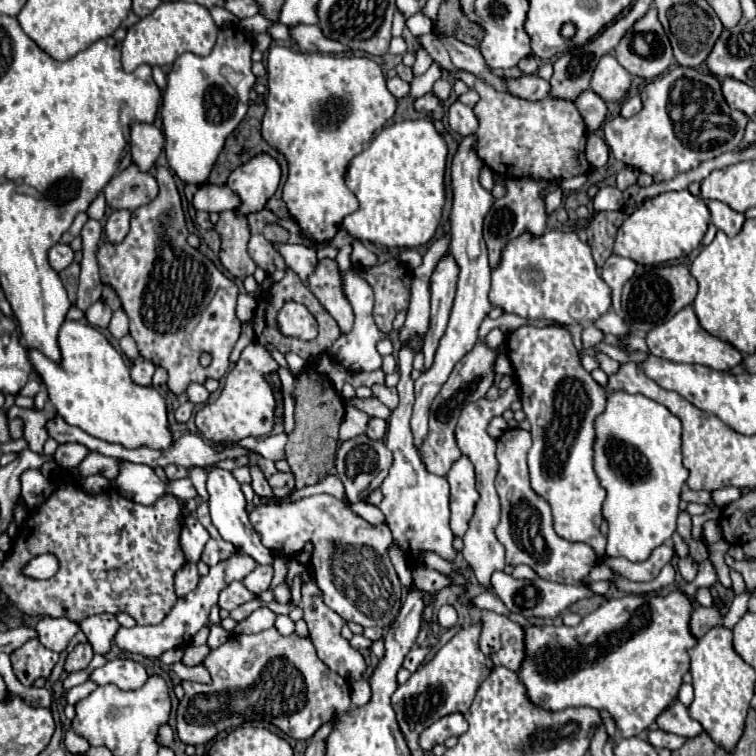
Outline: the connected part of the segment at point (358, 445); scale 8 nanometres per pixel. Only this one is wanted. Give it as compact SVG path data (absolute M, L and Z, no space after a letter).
M358 436L342 442L336 452L336 470L344 484L346 504L366 498L372 480L390 468L392 454L380 440L370 440L368 436Z

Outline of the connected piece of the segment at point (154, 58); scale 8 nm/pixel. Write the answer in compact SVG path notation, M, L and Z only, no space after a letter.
M168 2L160 4L150 16L142 18L138 24L128 28L128 34L122 42L122 68L132 72L140 64L148 66L168 66L180 54L194 52L198 56L208 56L216 42L216 24L208 8L190 2Z

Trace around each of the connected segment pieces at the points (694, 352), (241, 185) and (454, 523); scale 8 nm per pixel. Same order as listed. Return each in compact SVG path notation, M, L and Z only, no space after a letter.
M692 306L682 308L674 318L670 318L668 322L652 328L646 334L646 344L648 344L648 352L660 358L666 358L670 362L684 362L684 364L702 364L702 366L710 366L714 370L730 370L734 366L738 366L744 356L728 342L722 342L720 338L714 338L712 334L708 334L698 318Z
M258 154L254 160L242 164L242 168L236 168L228 178L228 186L242 200L242 206L236 212L246 216L250 212L262 210L268 198L272 198L276 192L280 176L280 164L268 154Z
M462 454L450 468L446 476L450 484L450 528L454 536L464 536L468 530L468 522L474 512L474 504L478 500L478 490L476 490L476 476L474 476L474 466L470 460Z

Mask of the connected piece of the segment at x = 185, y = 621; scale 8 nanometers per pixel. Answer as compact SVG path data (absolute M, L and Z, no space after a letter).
M236 552L228 560L222 560L216 566L212 566L206 576L200 576L198 586L190 594L178 598L178 602L174 604L174 608L166 614L166 618L160 624L154 624L154 626L138 626L136 624L134 628L120 628L116 632L116 636L114 636L114 644L122 652L138 654L138 656L144 656L144 658L160 658L160 654L166 652L166 650L180 648L180 646L188 646L192 642L192 636L200 628L204 628L208 624L208 614L210 614L210 608L218 602L218 594L230 582L234 582L234 580L242 582L254 568L256 568L256 560L254 558Z

